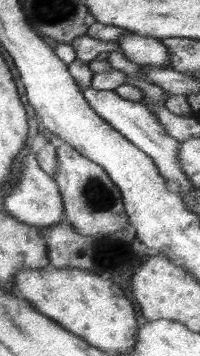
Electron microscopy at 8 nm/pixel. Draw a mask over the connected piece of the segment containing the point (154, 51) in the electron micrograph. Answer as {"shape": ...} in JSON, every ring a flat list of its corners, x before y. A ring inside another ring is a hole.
{"shape":[[134,32,130,36,123,36,117,41,121,47,121,53,127,60,149,66,150,68,170,68,169,50,155,37,137,35]]}

